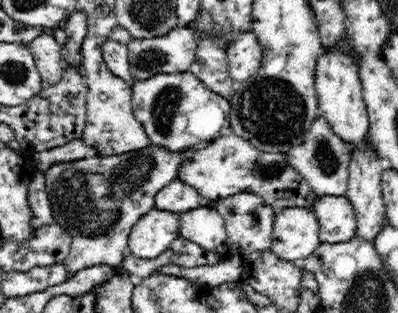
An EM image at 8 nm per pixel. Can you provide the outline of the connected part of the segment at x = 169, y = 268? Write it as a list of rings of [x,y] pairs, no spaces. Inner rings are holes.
[[[235,255],[229,259],[221,259],[211,266],[197,266],[197,268],[183,268],[177,264],[165,264],[158,273],[167,276],[185,278],[200,289],[217,288],[221,284],[239,282],[243,277],[243,259]]]

